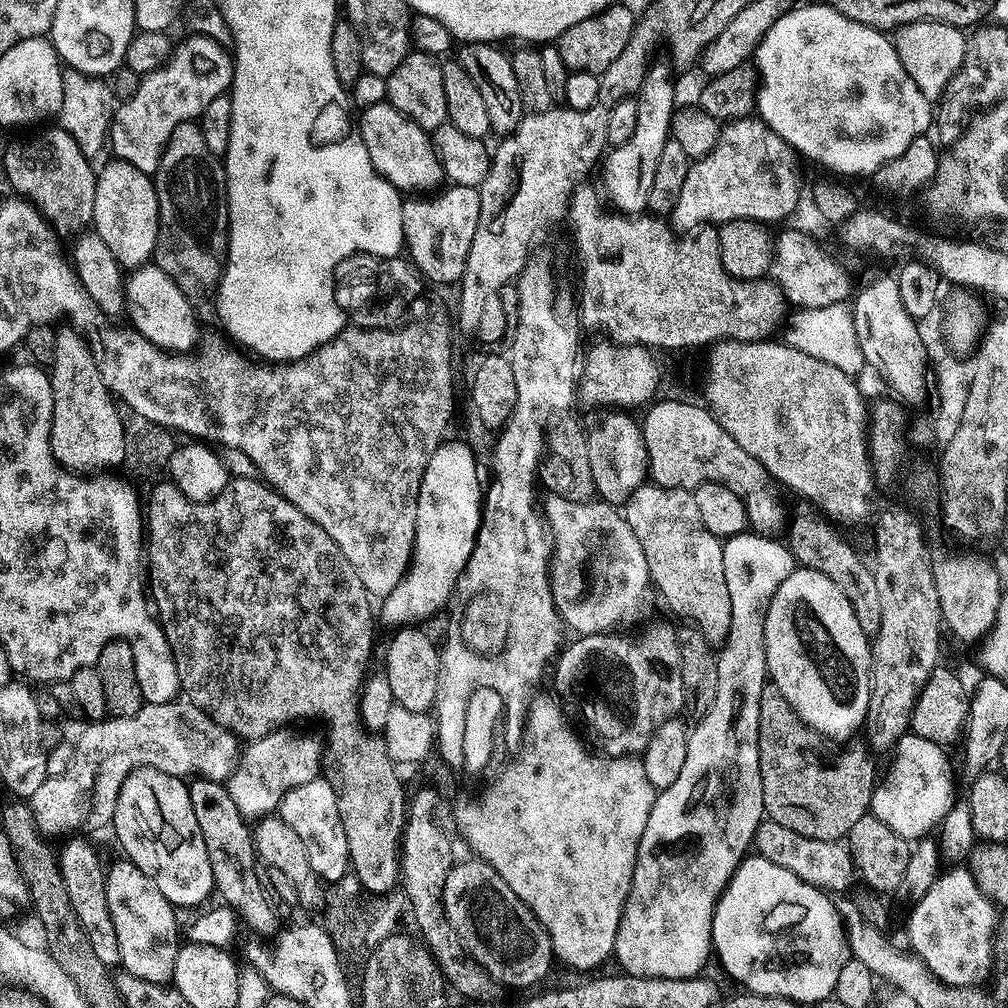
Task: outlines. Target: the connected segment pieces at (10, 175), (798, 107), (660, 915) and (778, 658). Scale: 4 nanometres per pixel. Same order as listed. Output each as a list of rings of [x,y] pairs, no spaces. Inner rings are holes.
[[[44,126],[33,136],[24,136],[21,140],[12,140],[4,148],[4,176],[13,188],[17,197],[23,198],[40,212],[49,225],[61,237],[75,237],[83,233],[93,223],[94,190],[96,189],[97,169],[92,169],[93,161],[78,150],[78,142],[66,134],[66,130],[59,126]]]
[[[831,3],[808,4],[805,8],[794,9],[793,12],[792,9],[785,11],[784,15],[778,18],[778,22],[774,22],[774,26],[770,26],[770,30],[761,38],[760,44],[754,51],[754,68],[758,73],[758,87],[754,92],[754,108],[759,119],[763,120],[770,130],[777,132],[788,143],[788,147],[799,155],[801,152],[806,159],[813,160],[814,163],[821,164],[822,167],[829,168],[832,172],[841,172],[844,176],[871,177],[882,165],[890,162],[890,158],[898,158],[898,154],[902,154],[902,150],[906,150],[906,146],[910,146],[910,142],[914,142],[914,138],[925,135],[929,131],[928,127],[931,129],[934,124],[933,105],[922,94],[922,90],[918,90],[918,86],[914,86],[914,78],[910,78],[910,74],[906,74],[896,53],[895,43],[889,37],[888,40],[884,37],[887,35],[880,34],[877,35],[880,37],[877,38],[875,44],[872,41],[873,32],[874,29],[870,26],[862,26],[862,22],[854,22],[850,18],[838,14],[838,10],[834,10]]]
[[[710,706],[707,714],[695,723],[688,732],[683,769],[670,786],[657,791],[650,818],[646,818],[646,830],[642,830],[614,953],[614,960],[630,976],[690,978],[705,971],[704,963],[713,955],[712,911],[728,879],[753,847],[758,826],[766,816],[758,766],[756,708]]]
[[[800,566],[778,586],[766,614],[765,660],[771,683],[786,694],[786,702],[794,706],[800,717],[825,738],[847,738],[865,723],[872,690],[870,636],[858,626],[846,594],[826,574]]]

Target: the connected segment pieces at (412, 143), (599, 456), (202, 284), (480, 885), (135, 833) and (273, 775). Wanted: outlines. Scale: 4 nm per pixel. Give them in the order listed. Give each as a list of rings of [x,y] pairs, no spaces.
[[[385,102],[363,109],[358,116],[358,131],[366,146],[366,154],[370,154],[370,162],[374,162],[378,174],[386,177],[401,193],[418,194],[423,190],[432,190],[439,180],[445,179],[429,133],[403,116],[393,104]]]
[[[608,410],[601,420],[596,420],[592,425],[587,425],[586,450],[590,454],[590,474],[594,474],[595,495],[605,504],[620,506],[625,503],[648,476],[648,455],[644,446],[644,429],[641,421],[636,420],[624,410]]]
[[[187,120],[178,126],[174,126],[174,134],[170,134],[168,145],[164,148],[164,153],[160,159],[160,165],[154,173],[154,183],[160,203],[159,232],[154,253],[156,267],[162,269],[190,298],[197,298],[196,296],[202,295],[203,292],[211,293],[218,283],[218,277],[222,271],[222,257],[225,255],[228,246],[228,189],[224,187],[224,166],[221,157],[210,154],[206,142],[202,138],[202,130],[196,120]]]
[[[471,858],[465,864],[457,863],[446,878],[443,905],[444,919],[452,927],[461,945],[466,949],[467,955],[475,960],[481,968],[488,971],[488,975],[496,981],[497,985],[508,988],[528,988],[536,984],[548,972],[548,967],[554,964],[552,943],[546,930],[538,922],[538,918],[520,899],[506,882],[489,864],[479,858]]]
[[[135,768],[122,782],[111,822],[124,851],[121,853],[180,910],[202,903],[216,887],[188,790],[189,785],[179,776],[158,769]]]
[[[277,730],[269,736],[251,741],[243,749],[239,763],[226,781],[230,797],[245,818],[259,818],[272,814],[280,807],[284,795],[291,788],[319,777],[324,762],[324,744],[312,736],[287,736],[287,731]]]

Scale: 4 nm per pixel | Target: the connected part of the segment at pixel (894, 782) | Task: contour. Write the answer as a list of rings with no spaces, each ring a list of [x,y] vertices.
[[[915,734],[903,735],[895,742],[894,749],[896,757],[892,760],[892,769],[882,776],[884,792],[880,786],[873,790],[871,815],[878,819],[882,816],[908,816],[908,820],[912,820],[912,832],[921,832],[927,837],[931,827],[943,821],[954,805],[945,749]]]

